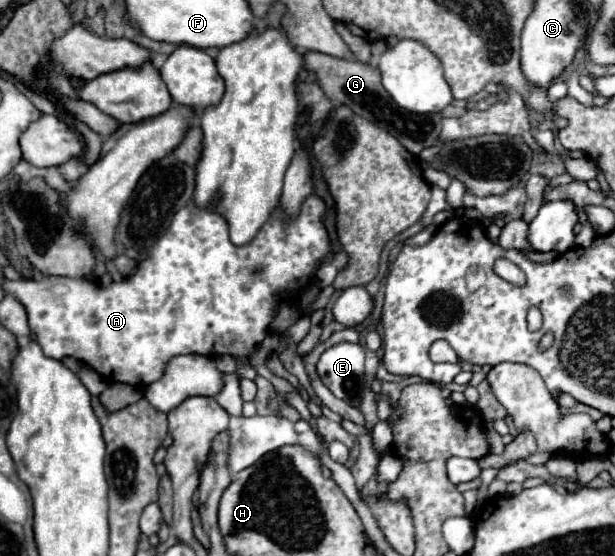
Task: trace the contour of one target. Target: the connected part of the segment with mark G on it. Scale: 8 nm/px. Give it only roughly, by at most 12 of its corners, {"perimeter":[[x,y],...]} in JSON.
{"perimeter":[[305,53],[325,95],[409,153],[439,143],[441,115],[403,113],[373,63]]}

